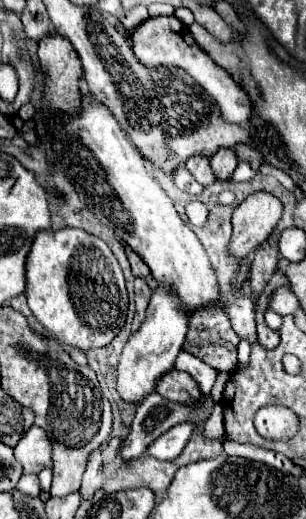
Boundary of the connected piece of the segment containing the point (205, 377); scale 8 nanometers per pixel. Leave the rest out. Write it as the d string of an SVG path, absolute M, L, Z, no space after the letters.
M180 351L180 357L176 359L176 365L174 365L178 371L186 371L188 375L192 375L192 379L196 379L196 383L200 385L200 391L208 397L210 395L210 389L214 385L214 379L216 379L216 369L212 369L208 363L200 361L198 357L186 353L186 351Z

